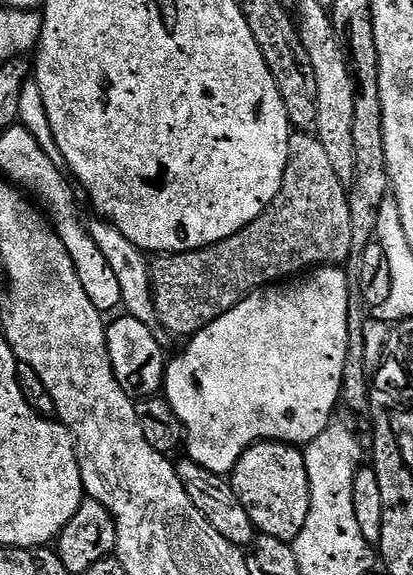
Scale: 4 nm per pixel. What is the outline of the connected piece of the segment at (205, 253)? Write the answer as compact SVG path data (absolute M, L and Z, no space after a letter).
M311 131L292 132L291 138L289 139L289 159L285 167L281 191L275 196L273 203L269 203L269 207L265 207L265 211L261 211L261 215L257 215L257 219L253 219L253 223L249 223L244 229L237 231L237 235L229 235L229 239L221 239L221 243L213 243L209 247L198 249L197 251L189 251L188 253L164 253L156 256L150 262L151 298L155 300L158 324L160 326L163 324L175 337L190 339L195 334L200 333L209 323L221 319L221 315L225 315L233 307L237 307L237 303L241 303L250 293L256 293L258 289L263 289L267 285L282 283L316 267L325 265L342 266L344 264L343 260L348 260L351 257L351 248L353 247L353 223L349 220L349 199L347 198L347 191L348 186L337 175L337 171L333 171L333 163L329 163L329 155L325 151L323 144L319 142L318 136Z

